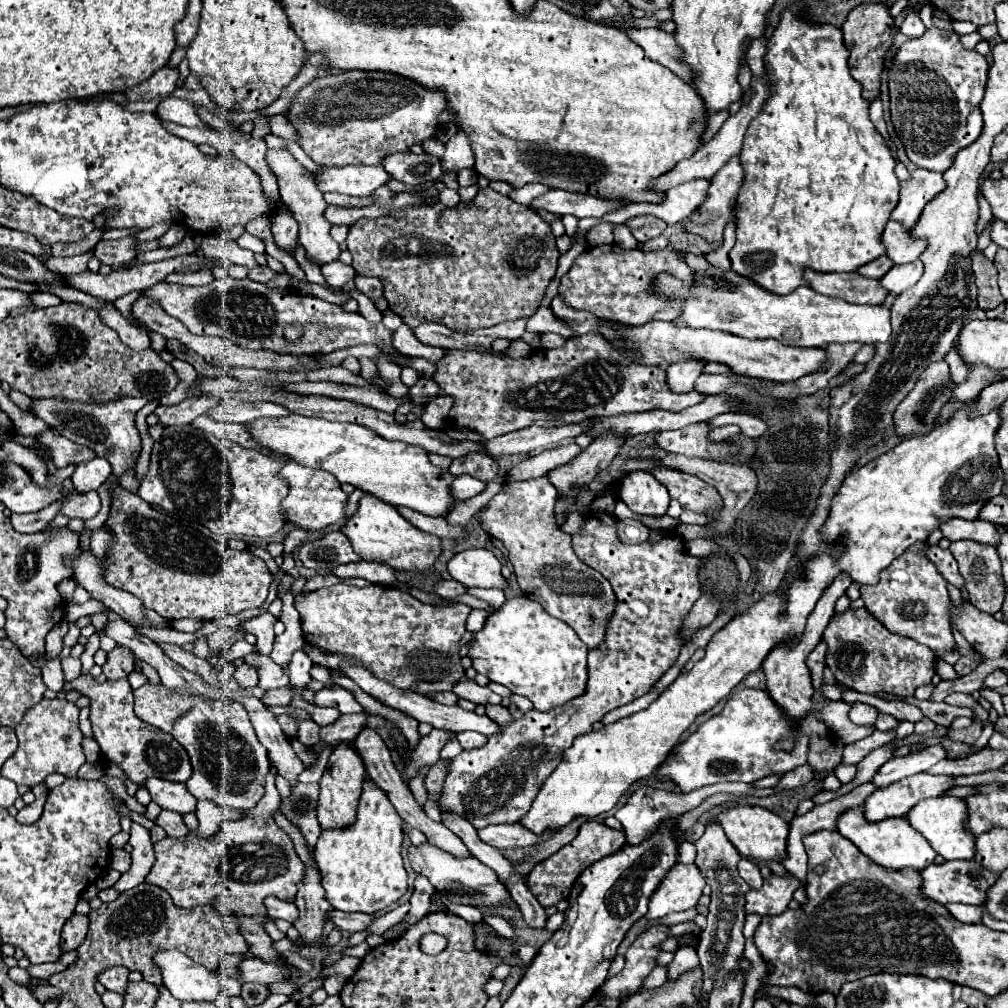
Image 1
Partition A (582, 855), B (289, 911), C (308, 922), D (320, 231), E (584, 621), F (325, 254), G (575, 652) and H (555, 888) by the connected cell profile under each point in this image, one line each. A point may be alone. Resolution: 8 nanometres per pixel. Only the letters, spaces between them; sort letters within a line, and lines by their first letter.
A H
B
C
D F
E
G

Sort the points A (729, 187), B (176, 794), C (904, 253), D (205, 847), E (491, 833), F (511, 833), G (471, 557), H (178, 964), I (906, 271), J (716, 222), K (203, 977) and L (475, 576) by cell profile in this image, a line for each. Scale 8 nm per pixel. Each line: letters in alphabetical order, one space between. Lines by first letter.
A J
B
C
D
E F
G L
H K
I

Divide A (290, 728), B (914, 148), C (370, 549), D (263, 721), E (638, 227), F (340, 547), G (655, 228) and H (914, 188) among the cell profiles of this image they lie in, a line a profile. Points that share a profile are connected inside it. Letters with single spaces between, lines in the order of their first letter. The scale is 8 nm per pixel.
A
B
C
D
E G
F
H

